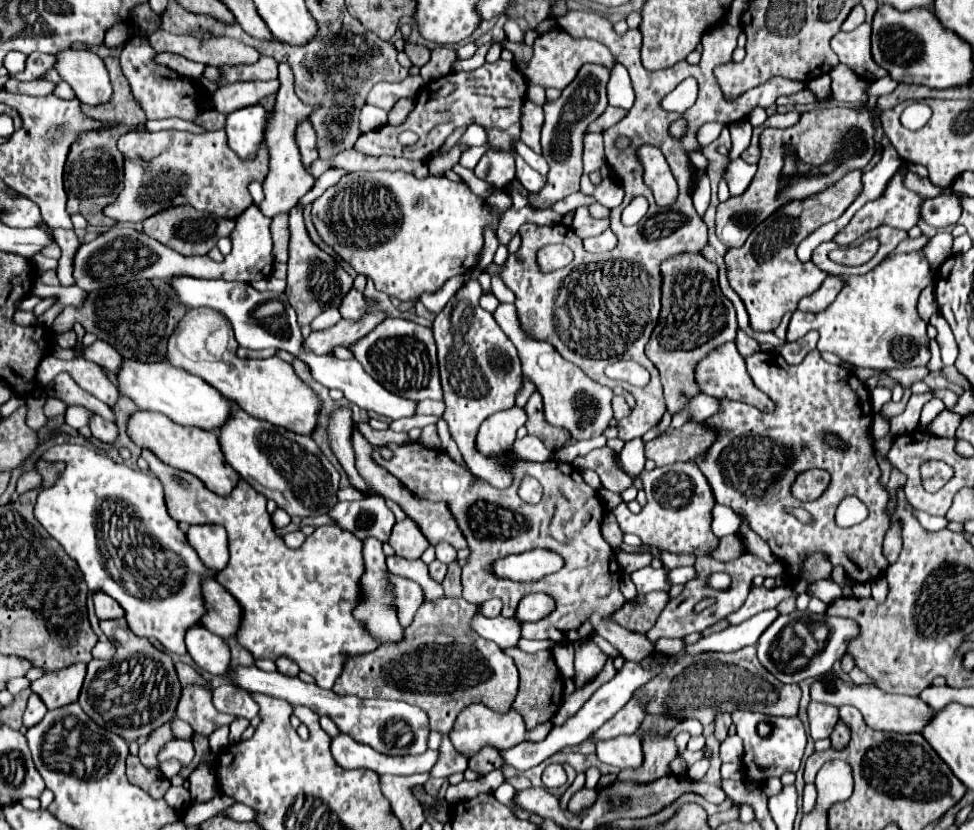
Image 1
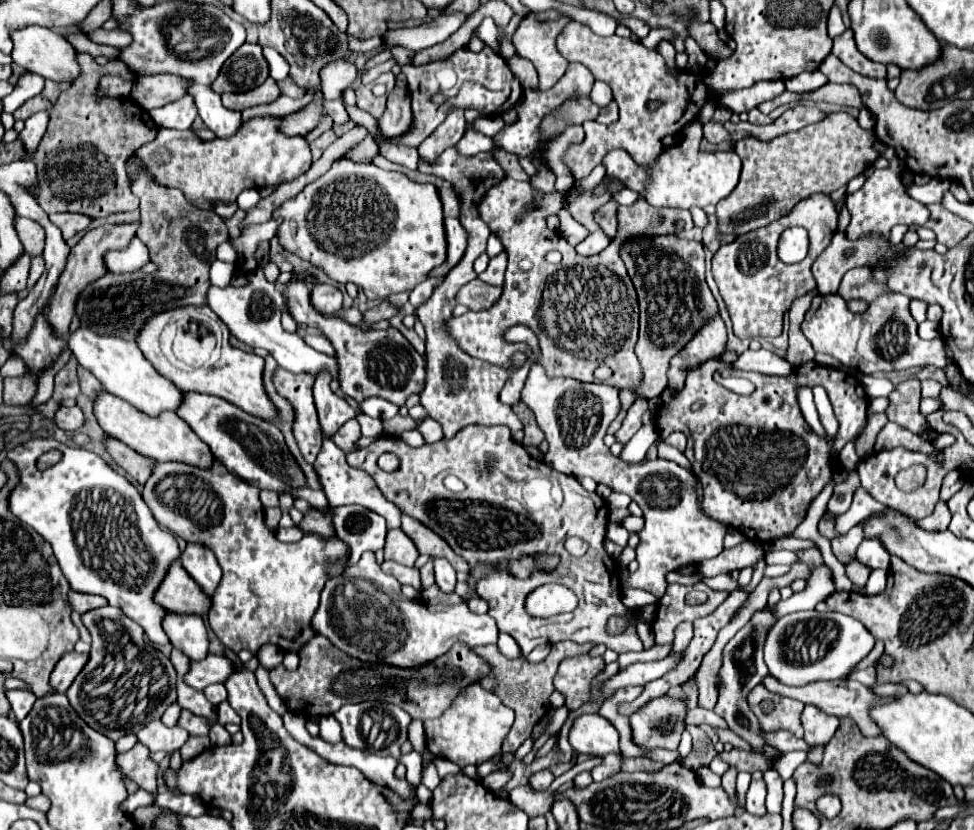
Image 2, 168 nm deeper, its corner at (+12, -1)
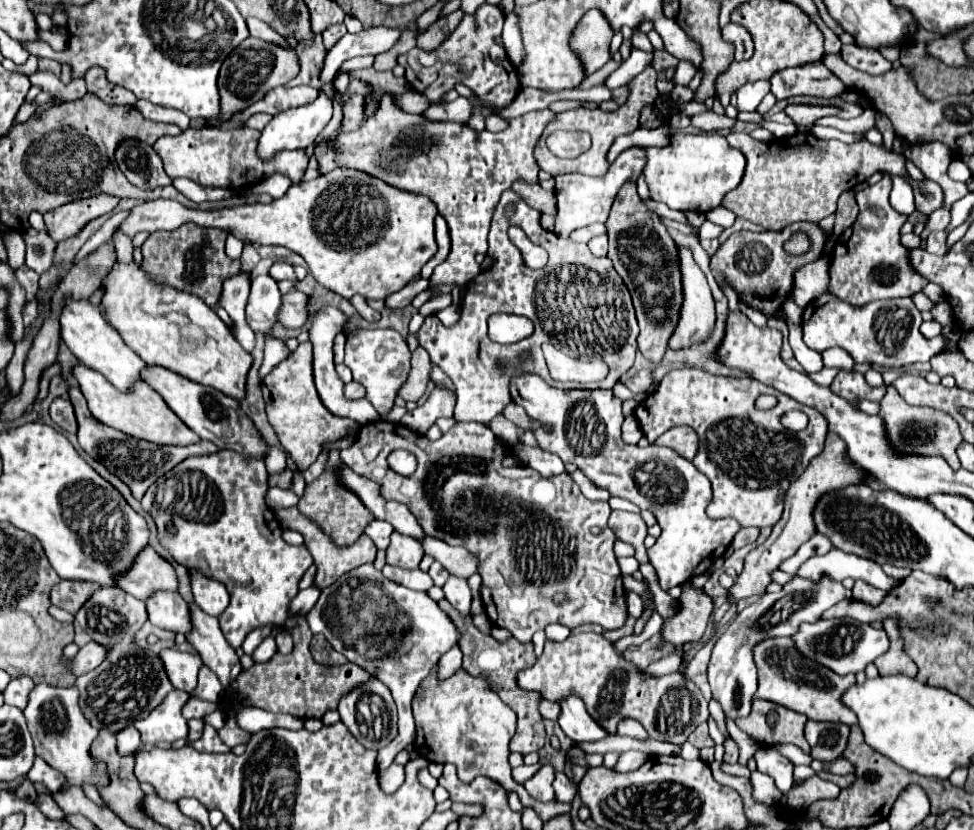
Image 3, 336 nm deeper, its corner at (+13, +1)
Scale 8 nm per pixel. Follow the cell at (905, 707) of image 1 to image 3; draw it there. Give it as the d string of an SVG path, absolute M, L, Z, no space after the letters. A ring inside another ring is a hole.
M790 637L766 639L758 643L758 649L754 649L754 661L758 667L758 691L754 697L804 713L812 721L840 721L846 725L858 725L856 713L842 701L842 695L856 683L854 675L838 677L816 661L804 659L794 645L790 645Z

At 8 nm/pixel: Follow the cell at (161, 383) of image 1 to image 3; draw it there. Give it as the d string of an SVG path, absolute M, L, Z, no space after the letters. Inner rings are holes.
M68 299L62 315L60 315L60 335L62 341L68 345L68 349L78 357L78 361L98 373L102 373L116 389L128 393L136 381L142 381L142 369L146 369L146 363L124 343L120 333L104 319L100 307L90 305L86 299L72 301Z

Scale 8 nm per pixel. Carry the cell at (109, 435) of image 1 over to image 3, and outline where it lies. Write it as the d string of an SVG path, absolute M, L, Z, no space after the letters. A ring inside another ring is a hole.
M60 397L54 399L50 405L50 417L60 429L68 433L76 433L76 417L74 417L72 403L68 399L60 399Z

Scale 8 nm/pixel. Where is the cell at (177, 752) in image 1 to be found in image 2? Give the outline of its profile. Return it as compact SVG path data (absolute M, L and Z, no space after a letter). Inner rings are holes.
M153 719L137 733L137 737L145 747L149 747L149 751L171 753L175 749L181 749L181 745L189 739L189 733L177 725L167 727L161 719Z

